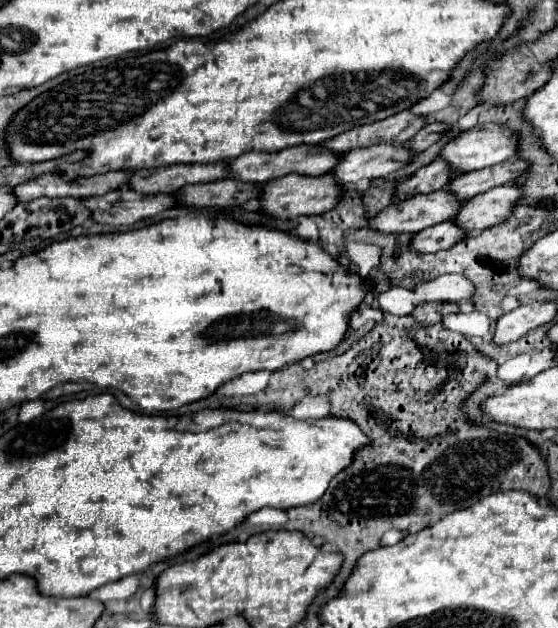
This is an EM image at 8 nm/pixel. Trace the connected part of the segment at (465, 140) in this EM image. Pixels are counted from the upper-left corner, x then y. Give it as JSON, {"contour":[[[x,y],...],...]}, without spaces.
{"contour":[[[477,124],[475,128],[465,130],[457,138],[449,140],[443,146],[443,150],[439,152],[439,158],[445,160],[453,172],[455,170],[457,172],[471,172],[471,170],[501,164],[509,158],[515,158],[515,154],[517,154],[517,136],[511,130],[507,130],[505,126],[499,126],[499,124]]]}

